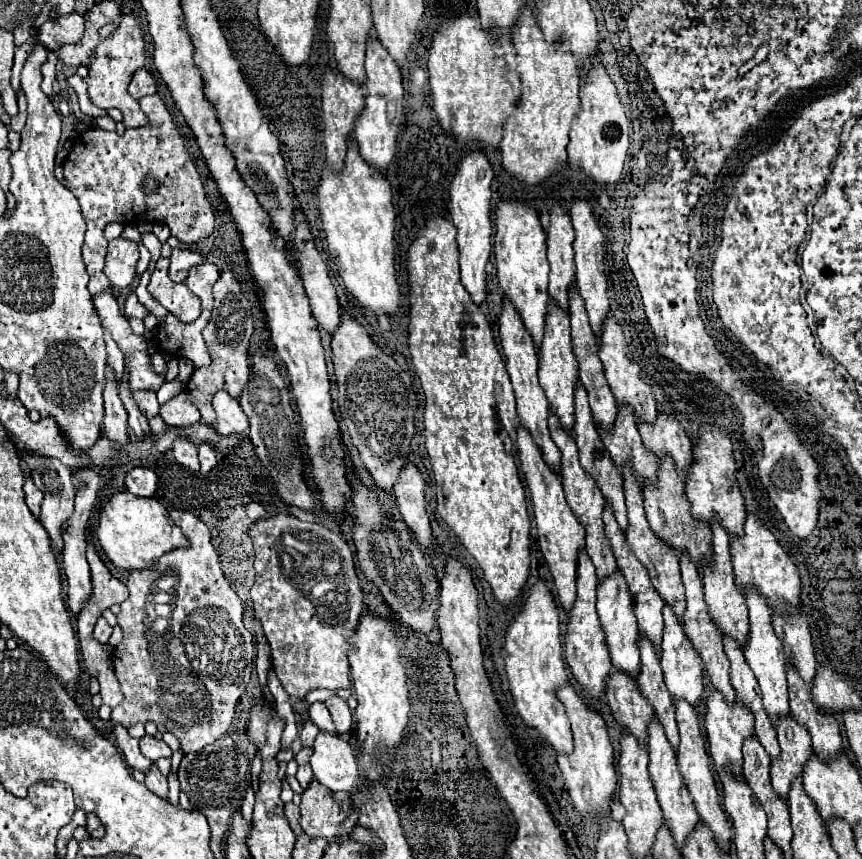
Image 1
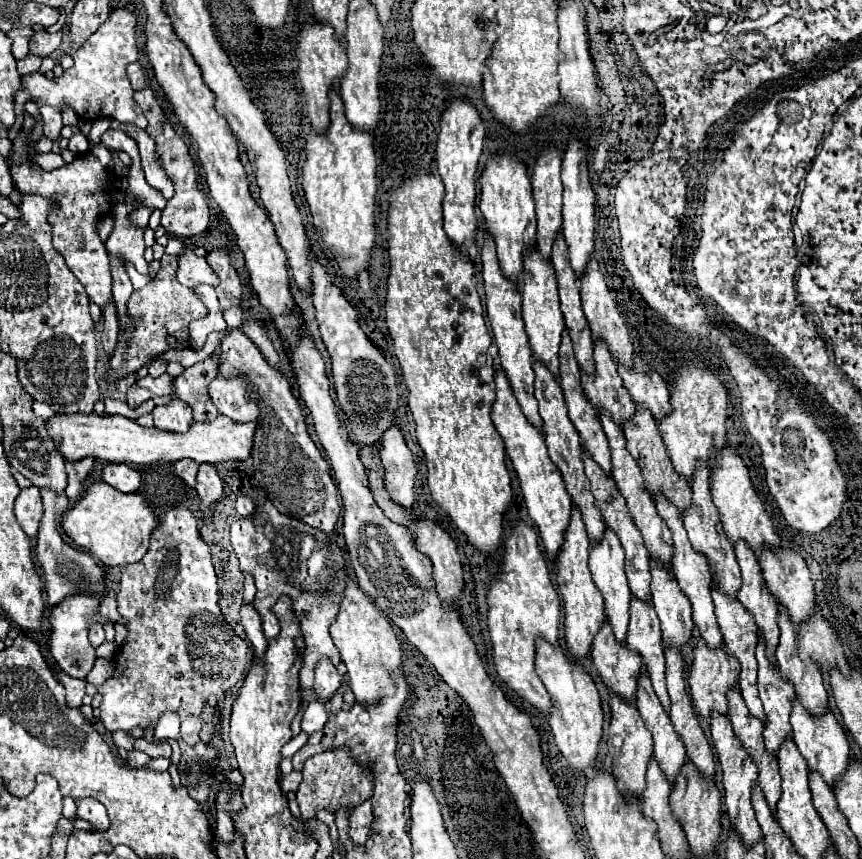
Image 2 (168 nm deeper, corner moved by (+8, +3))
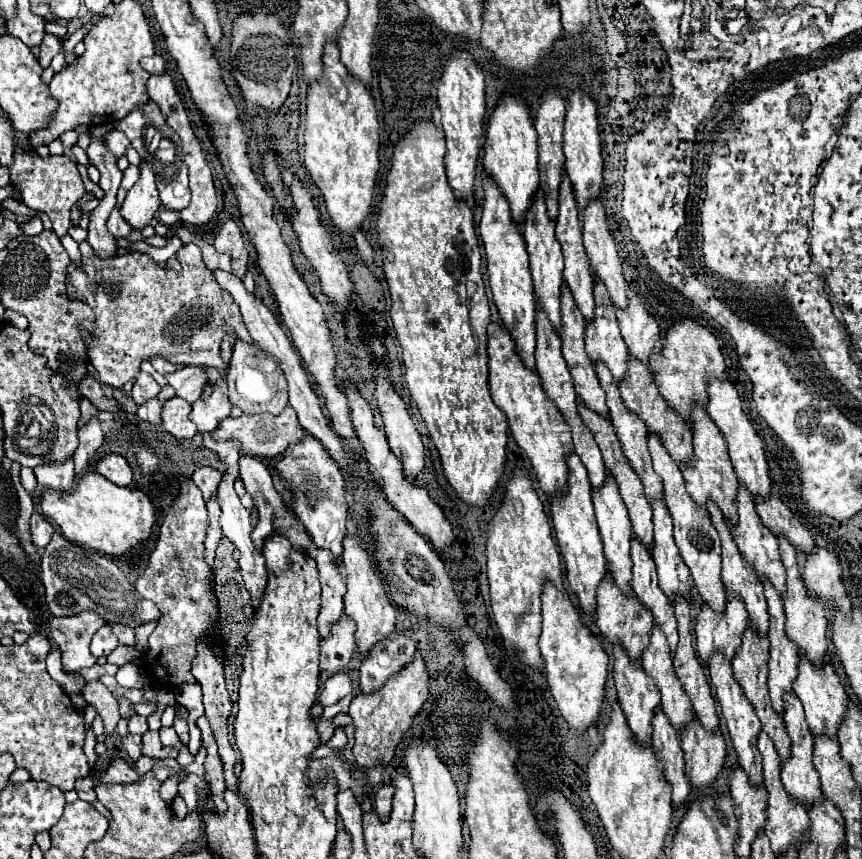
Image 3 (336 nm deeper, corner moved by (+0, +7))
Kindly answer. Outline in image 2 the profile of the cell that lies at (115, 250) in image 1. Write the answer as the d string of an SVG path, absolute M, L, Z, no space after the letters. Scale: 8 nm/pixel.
M140 200L124 202L114 206L114 230L106 242L106 250L120 254L126 262L134 262L136 270L142 274L150 272L150 264L144 260L144 228L130 222L130 214L136 210Z

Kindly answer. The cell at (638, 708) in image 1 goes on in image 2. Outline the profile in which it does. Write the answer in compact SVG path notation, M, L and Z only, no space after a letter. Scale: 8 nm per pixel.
M604 620L600 632L594 636L590 656L604 680L604 684L620 694L624 700L634 702L636 682L642 668L642 658L638 652L630 650L624 642L614 638L612 626Z

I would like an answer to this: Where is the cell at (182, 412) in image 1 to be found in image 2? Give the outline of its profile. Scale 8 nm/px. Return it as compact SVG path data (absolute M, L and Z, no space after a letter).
M174 398L166 406L156 406L154 408L154 426L166 432L186 432L190 428L192 420L192 410L186 402Z

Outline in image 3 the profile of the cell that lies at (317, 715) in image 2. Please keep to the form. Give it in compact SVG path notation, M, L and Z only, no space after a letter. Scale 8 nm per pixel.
M334 674L326 680L324 690L318 696L318 702L320 702L322 708L326 708L326 706L332 706L332 704L340 702L350 692L352 692L352 682L350 682L348 674Z

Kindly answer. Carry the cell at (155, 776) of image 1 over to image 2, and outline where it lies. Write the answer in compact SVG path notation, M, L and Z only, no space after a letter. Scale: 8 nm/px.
M132 750L132 752L128 752L128 758L126 760L128 760L128 766L132 766L132 768L144 768L146 762L150 760L150 756L144 754L144 752Z

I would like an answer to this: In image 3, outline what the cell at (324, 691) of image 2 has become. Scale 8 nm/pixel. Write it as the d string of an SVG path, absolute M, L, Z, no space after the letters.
M346 616L332 626L332 636L320 642L320 672L336 674L346 668L354 654L356 624Z

